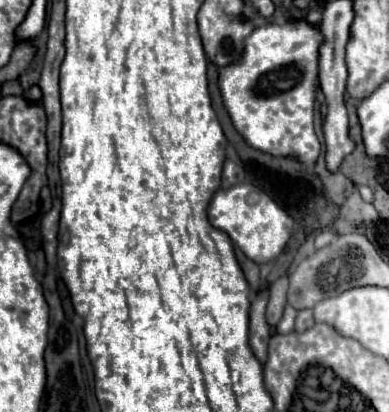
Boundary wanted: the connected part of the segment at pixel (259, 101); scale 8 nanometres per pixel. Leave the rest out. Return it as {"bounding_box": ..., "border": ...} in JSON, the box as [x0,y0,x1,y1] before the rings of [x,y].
{"bounding_box":[219,19,321,167],"border":[[[307,19],[263,23],[245,39],[243,59],[221,69],[219,85],[225,109],[251,147],[277,157],[297,155],[307,167],[315,165],[321,153],[321,143],[313,129],[321,45],[321,27],[311,25]]]}

